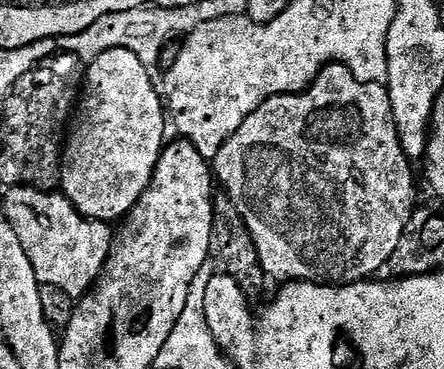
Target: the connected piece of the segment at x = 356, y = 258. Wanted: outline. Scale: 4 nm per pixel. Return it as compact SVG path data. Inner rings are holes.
M332 78L328 82L328 90L323 90L322 87L313 85L303 92L289 92L264 99L264 101L244 119L241 126L230 134L224 142L220 143L220 149L217 150L214 155L215 181L219 183L219 185L220 182L224 185L221 186L223 193L228 194L234 204L234 208L238 208L238 212L242 216L242 220L248 229L248 235L254 240L256 251L260 257L260 265L263 267L265 275L272 277L273 274L276 278L288 278L284 280L327 280L332 284L340 284L356 275L375 275L372 273L374 273L387 258L389 261L389 259L395 255L398 247L400 247L400 238L404 234L404 229L407 228L408 222L412 219L414 213L412 201L416 198L416 186L412 183L413 163L410 161L408 155L405 154L400 143L398 128L392 115L392 105L390 104L387 85L372 84L367 86L365 83L355 80L349 81L349 83L348 102L364 117L364 122L360 122L359 116L352 114L352 110L348 106L342 107L340 114L332 107L336 102L336 97L344 90L343 80L340 78Z

